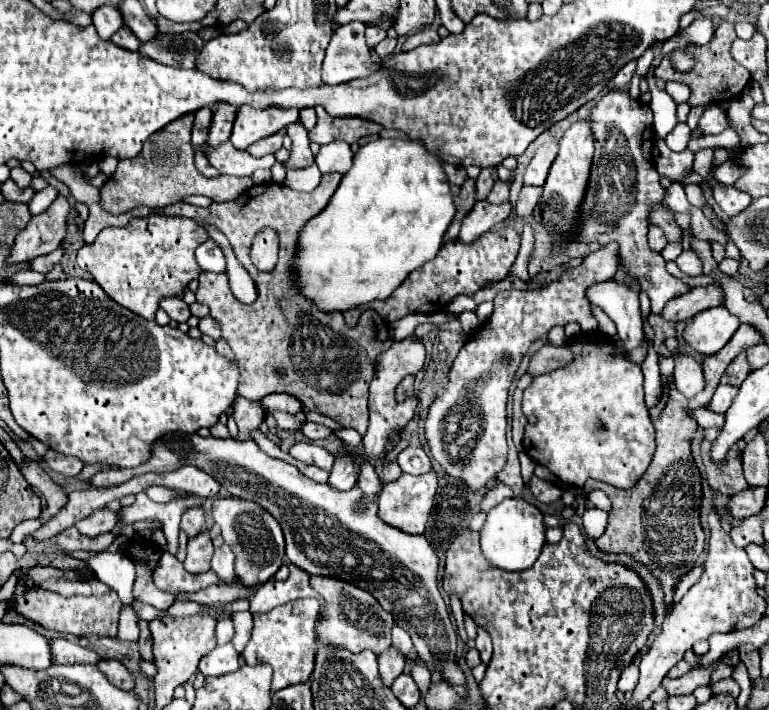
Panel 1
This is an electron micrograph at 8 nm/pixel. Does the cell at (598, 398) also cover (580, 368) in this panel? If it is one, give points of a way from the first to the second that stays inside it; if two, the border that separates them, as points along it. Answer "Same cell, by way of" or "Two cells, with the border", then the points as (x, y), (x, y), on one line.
Same cell, by way of (596, 402)

